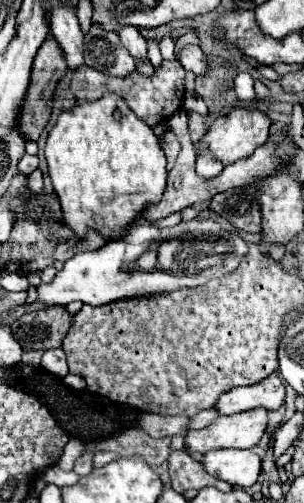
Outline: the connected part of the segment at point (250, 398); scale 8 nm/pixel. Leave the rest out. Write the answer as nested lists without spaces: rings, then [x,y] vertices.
[[[272,373],[258,385],[230,389],[216,401],[214,407],[218,409],[220,415],[244,413],[258,407],[266,411],[276,411],[284,405],[284,399],[286,399],[286,385],[278,373]]]

